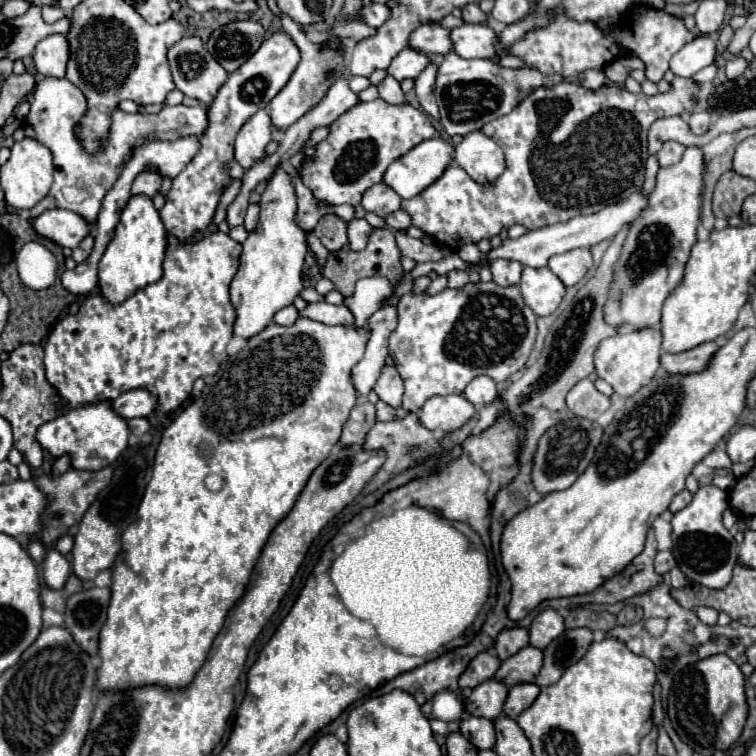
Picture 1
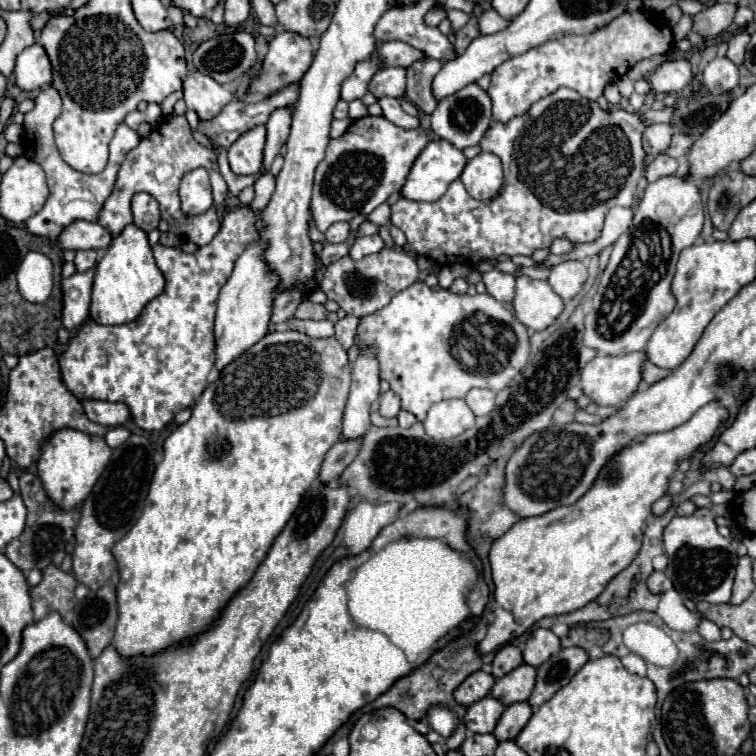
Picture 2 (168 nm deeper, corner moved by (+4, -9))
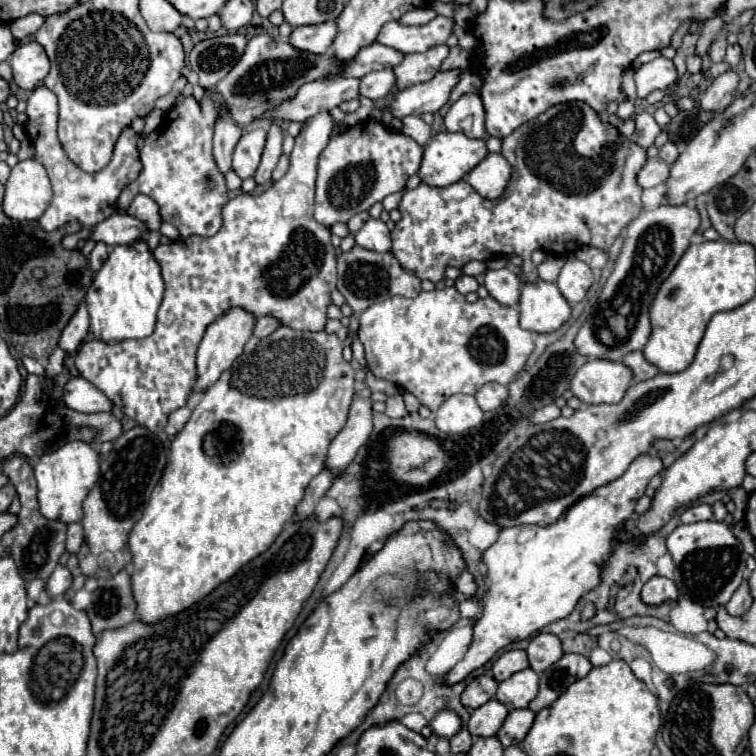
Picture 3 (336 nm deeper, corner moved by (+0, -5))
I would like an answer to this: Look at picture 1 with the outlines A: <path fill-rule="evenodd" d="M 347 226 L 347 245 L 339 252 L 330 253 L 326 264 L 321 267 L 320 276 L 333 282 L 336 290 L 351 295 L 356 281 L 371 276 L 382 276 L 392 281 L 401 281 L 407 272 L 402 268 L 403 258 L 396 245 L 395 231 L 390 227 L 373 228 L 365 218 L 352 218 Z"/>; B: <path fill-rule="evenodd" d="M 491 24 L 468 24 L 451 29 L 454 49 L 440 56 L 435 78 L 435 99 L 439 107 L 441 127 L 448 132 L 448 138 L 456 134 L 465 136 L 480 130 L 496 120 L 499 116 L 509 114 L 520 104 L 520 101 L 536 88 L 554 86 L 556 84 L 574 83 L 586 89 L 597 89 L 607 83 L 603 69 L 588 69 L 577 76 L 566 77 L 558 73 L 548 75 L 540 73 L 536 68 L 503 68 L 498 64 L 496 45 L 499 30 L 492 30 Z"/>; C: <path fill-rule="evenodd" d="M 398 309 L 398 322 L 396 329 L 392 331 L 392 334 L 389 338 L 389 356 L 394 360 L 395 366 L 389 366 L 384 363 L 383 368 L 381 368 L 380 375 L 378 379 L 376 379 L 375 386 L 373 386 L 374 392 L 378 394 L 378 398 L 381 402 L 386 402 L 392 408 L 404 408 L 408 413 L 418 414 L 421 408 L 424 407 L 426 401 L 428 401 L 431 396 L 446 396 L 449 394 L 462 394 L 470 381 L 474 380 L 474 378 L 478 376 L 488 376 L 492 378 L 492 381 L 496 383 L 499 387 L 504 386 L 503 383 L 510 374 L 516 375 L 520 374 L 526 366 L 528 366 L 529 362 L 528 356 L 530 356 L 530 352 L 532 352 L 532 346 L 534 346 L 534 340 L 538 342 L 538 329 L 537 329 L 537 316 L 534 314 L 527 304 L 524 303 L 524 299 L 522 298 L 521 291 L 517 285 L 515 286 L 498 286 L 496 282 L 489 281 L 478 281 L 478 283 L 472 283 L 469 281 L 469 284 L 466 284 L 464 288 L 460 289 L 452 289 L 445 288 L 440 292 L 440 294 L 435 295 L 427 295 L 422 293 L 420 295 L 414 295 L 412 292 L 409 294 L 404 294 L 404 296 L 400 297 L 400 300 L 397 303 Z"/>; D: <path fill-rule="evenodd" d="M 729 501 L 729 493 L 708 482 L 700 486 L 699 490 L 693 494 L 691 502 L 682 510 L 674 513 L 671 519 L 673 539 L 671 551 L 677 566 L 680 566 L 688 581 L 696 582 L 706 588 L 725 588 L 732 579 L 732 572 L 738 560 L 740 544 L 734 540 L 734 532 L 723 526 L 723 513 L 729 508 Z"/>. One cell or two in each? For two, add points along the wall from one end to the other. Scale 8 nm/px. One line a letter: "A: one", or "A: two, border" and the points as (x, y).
A: two, border (373, 228), (366, 245), (362, 249), (351, 250), (348, 247), (346, 248)
B: two, border (452, 51), (455, 51), (462, 57), (490, 57), (496, 60)
C: two, border (395, 366), (395, 370), (403, 384), (401, 406)
D: one

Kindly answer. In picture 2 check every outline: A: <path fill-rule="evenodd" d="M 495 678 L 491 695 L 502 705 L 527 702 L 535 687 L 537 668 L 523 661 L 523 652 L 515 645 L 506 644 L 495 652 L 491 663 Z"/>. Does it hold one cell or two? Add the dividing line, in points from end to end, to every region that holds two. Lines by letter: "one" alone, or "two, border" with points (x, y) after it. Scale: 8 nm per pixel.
A: two, border (523, 663), (509, 671), (495, 679)

